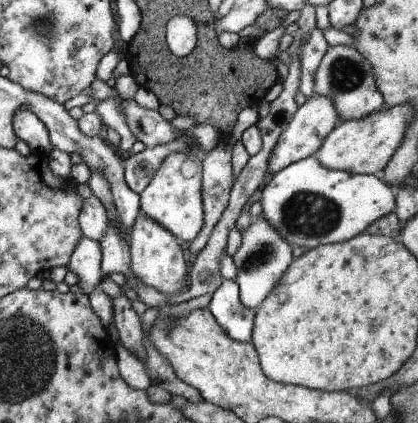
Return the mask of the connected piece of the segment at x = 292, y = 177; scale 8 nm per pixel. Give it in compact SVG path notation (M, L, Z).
M308 156L272 174L270 182L262 189L261 216L291 246L311 250L324 244L345 242L366 231L371 223L395 209L395 194L381 176L333 170L323 166L318 158Z

